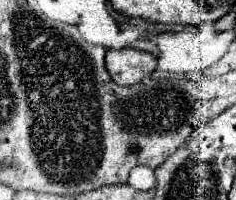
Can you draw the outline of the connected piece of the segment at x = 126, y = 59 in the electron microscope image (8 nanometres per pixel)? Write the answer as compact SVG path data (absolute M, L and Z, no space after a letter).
M111 49L107 51L105 63L117 85L135 85L157 69L157 57L137 49Z

